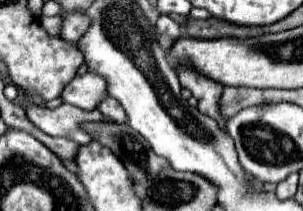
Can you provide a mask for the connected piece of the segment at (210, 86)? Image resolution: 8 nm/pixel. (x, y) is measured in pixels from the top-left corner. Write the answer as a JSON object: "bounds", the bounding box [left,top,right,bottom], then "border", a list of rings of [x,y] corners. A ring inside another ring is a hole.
{"bounds":[176,66,226,132],"border":[[[180,66],[176,72],[178,72],[182,88],[188,88],[192,92],[192,96],[198,100],[198,110],[202,114],[214,118],[218,122],[220,130],[226,132],[226,118],[220,114],[220,96],[222,96],[224,86],[194,72],[190,66]]]}

